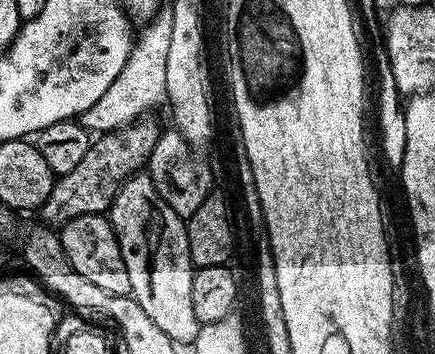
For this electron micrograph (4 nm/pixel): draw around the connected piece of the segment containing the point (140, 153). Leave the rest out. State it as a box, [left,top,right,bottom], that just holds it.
[41,117,161,225]

